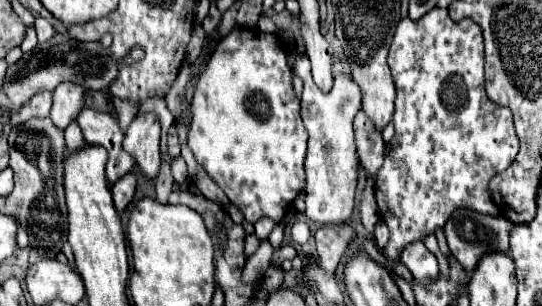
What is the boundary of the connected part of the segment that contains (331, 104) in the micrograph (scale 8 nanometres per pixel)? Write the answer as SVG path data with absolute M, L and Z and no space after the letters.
M293 43L287 45L295 55L295 73L303 79L301 117L309 133L309 151L305 161L307 189L305 189L305 215L313 222L341 225L353 211L353 195L359 179L359 155L353 137L353 117L361 109L361 89L347 74L336 76L331 93L323 93L313 77L307 57L301 57Z

